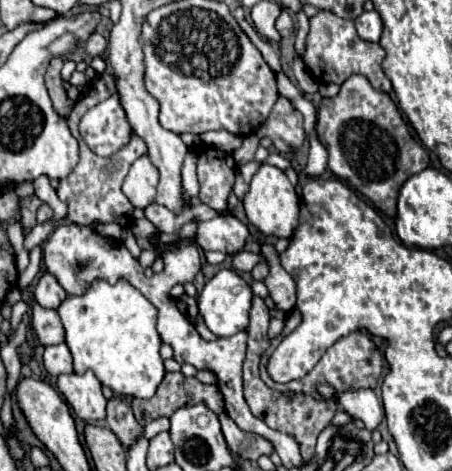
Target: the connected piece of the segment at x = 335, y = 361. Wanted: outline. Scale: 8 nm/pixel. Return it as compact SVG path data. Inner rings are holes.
M296 308L290 310L282 334L272 340L272 346L266 350L266 354L264 354L262 360L260 360L260 376L262 376L262 380L266 382L268 388L280 390L280 392L288 392L288 390L292 390L292 392L304 392L304 394L310 394L310 396L314 396L314 398L320 398L318 392L316 392L316 384L320 384L320 382L332 384L338 392L344 392L346 388L374 388L374 386L376 386L376 382L378 382L378 378L380 378L380 372L382 372L382 362L384 362L384 358L382 358L382 354L378 352L378 348L376 348L376 344L372 342L372 338L370 338L368 334L362 334L362 332L352 332L352 334L348 334L346 338L342 338L340 342L336 342L332 348L328 348L328 352L322 356L322 360L320 360L320 362L310 370L310 374L306 374L304 378L292 380L292 382L288 382L288 384L278 384L278 382L274 382L274 380L268 376L268 372L266 372L268 358L270 358L272 350L280 344L282 338L288 336L288 334L292 332L292 328L296 328L301 321L302 317L300 312L298 312Z

